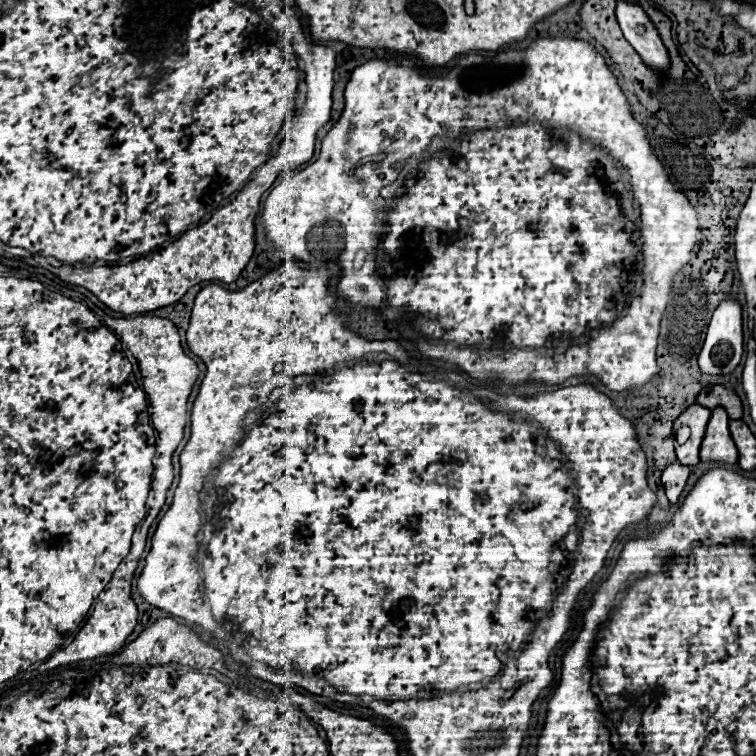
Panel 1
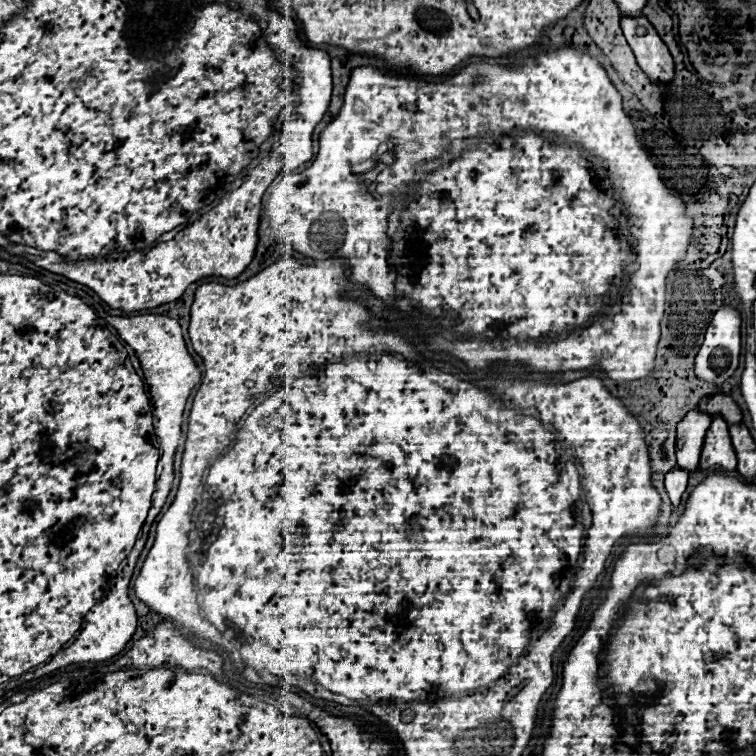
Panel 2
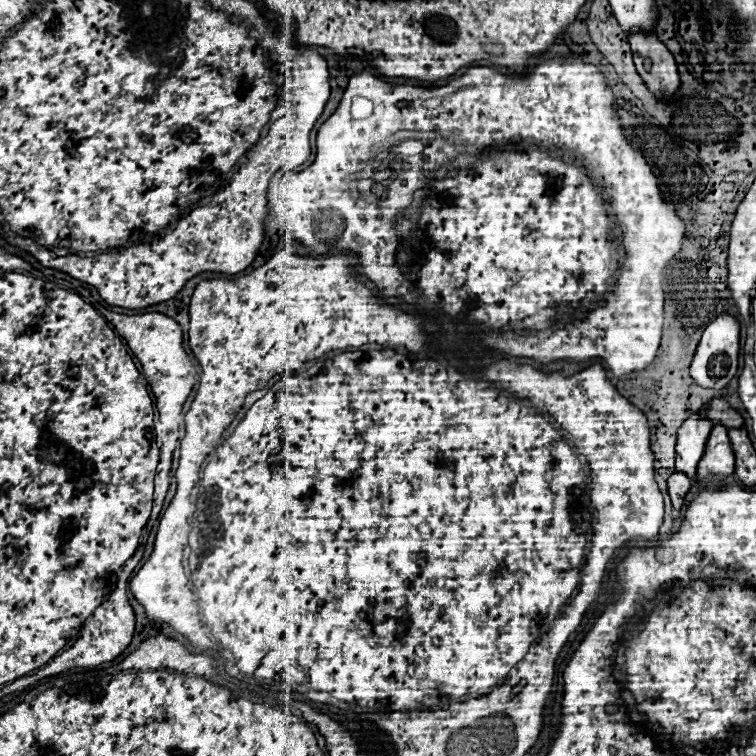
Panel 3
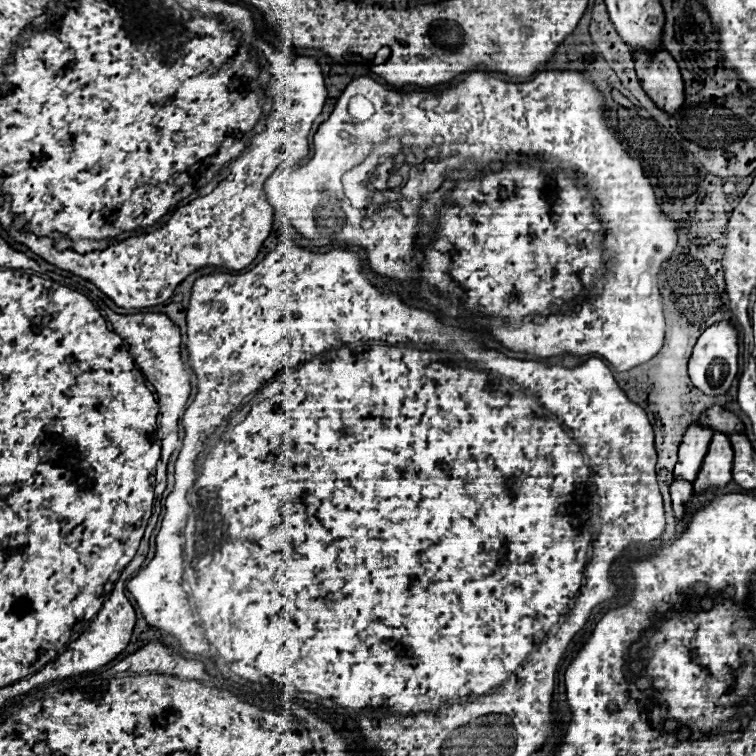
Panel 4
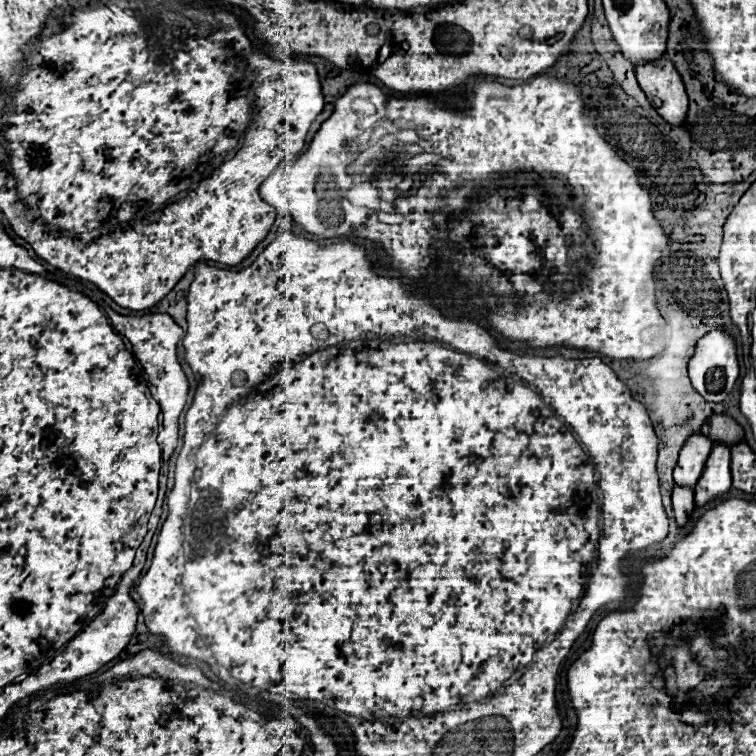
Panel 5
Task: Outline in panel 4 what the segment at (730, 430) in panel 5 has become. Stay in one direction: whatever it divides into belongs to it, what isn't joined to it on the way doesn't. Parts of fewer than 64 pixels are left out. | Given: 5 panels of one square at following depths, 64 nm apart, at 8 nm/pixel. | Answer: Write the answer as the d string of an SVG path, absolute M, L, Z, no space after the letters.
M712 406L712 408L708 408L708 410L702 414L700 422L706 424L706 426L710 426L714 432L724 432L724 434L728 434L728 436L734 434L734 432L744 432L742 420L740 420L734 412L726 410L726 408L722 408L722 406Z

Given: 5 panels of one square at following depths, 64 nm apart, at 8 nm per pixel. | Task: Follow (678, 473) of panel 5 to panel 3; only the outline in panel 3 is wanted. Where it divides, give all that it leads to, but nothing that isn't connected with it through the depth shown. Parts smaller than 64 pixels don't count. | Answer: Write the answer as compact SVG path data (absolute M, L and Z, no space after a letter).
M692 414L680 426L678 444L676 444L676 470L678 472L684 472L688 478L696 476L696 468L704 454L710 430L712 430L712 422L708 422L700 414Z

